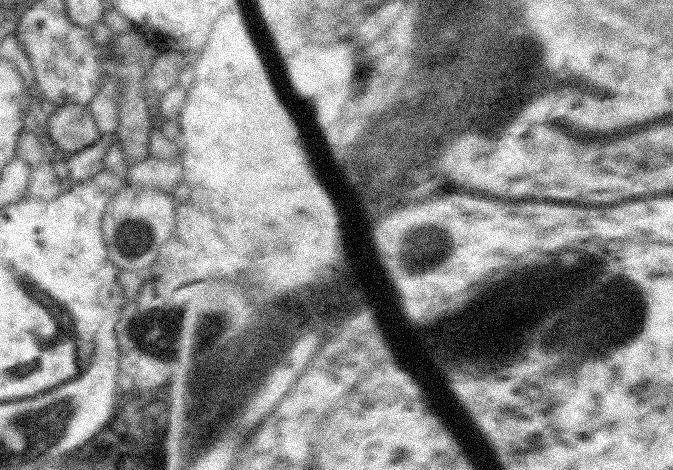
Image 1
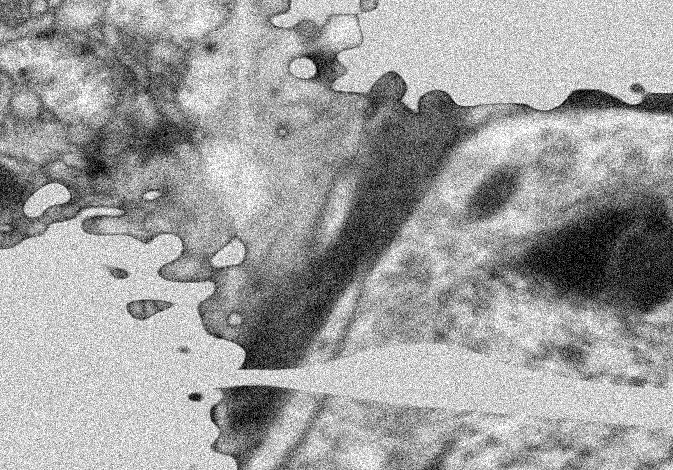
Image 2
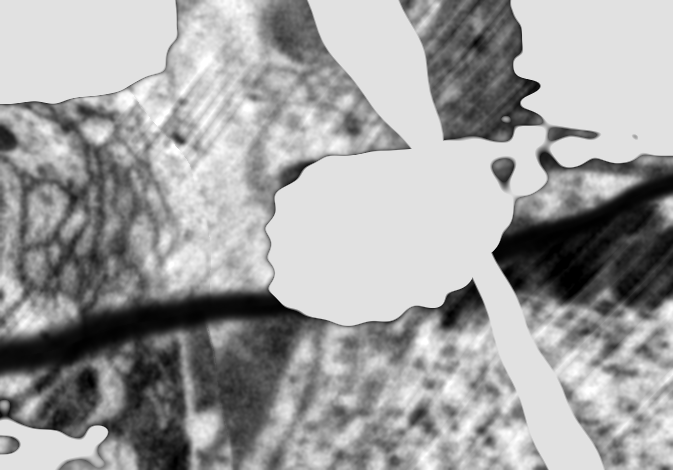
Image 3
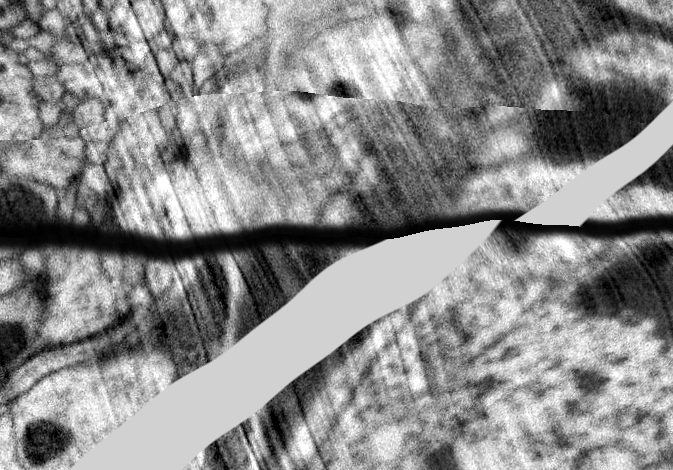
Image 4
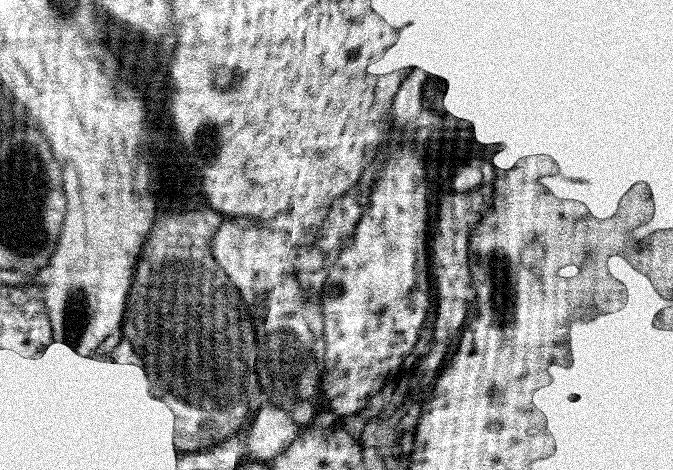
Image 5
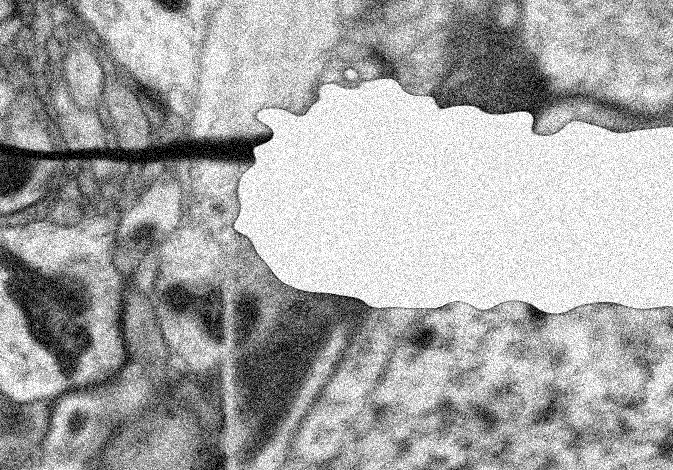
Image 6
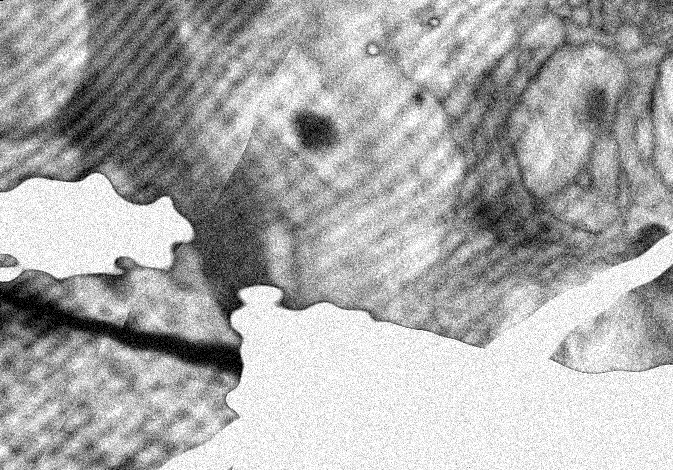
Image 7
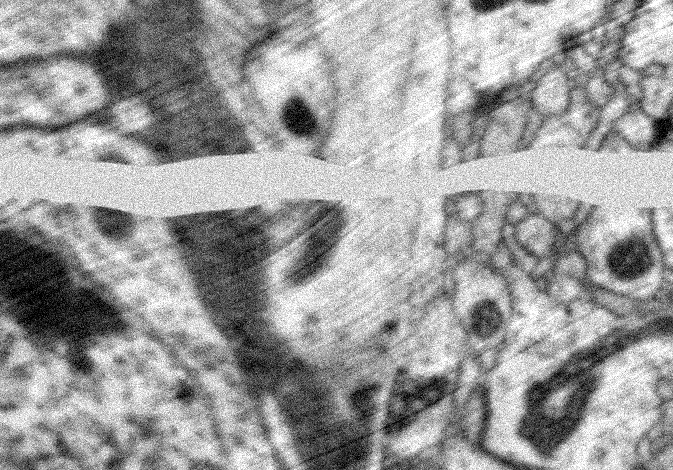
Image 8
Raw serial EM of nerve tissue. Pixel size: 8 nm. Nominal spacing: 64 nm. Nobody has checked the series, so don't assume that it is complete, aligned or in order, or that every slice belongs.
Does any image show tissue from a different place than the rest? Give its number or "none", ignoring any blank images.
5

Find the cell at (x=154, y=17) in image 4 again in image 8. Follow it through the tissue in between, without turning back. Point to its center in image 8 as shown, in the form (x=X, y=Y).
(x=552, y=95)

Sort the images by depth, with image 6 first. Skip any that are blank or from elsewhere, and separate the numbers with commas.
6, 8, 1, 3, 7, 2, 4

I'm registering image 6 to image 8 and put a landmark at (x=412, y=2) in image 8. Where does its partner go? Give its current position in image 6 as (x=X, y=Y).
(x=241, y=23)

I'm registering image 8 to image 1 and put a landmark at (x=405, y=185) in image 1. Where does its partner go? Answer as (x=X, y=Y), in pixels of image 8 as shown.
(x=177, y=147)

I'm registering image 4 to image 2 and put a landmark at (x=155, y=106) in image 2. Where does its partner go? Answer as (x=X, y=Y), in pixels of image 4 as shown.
(x=161, y=122)

